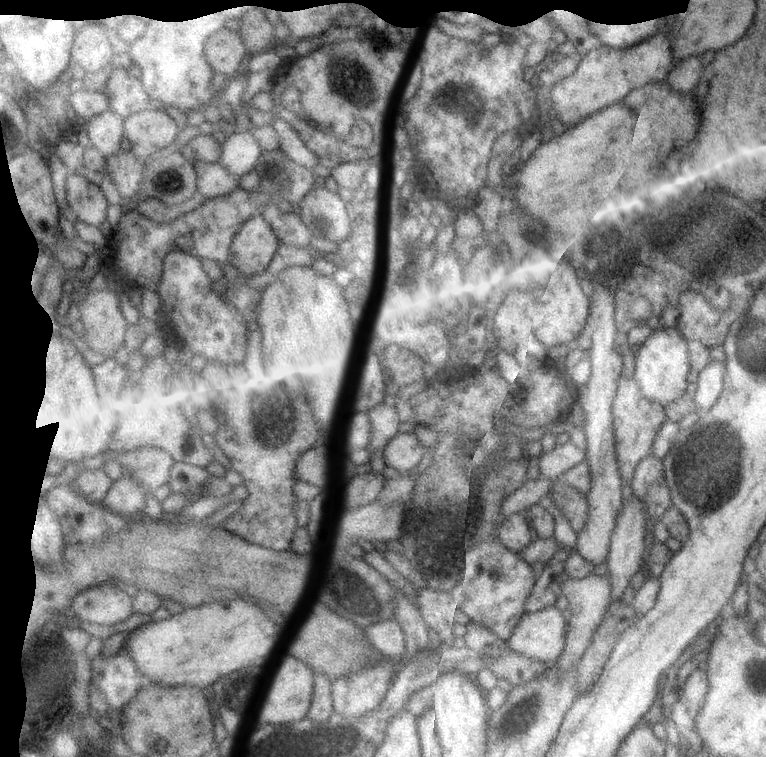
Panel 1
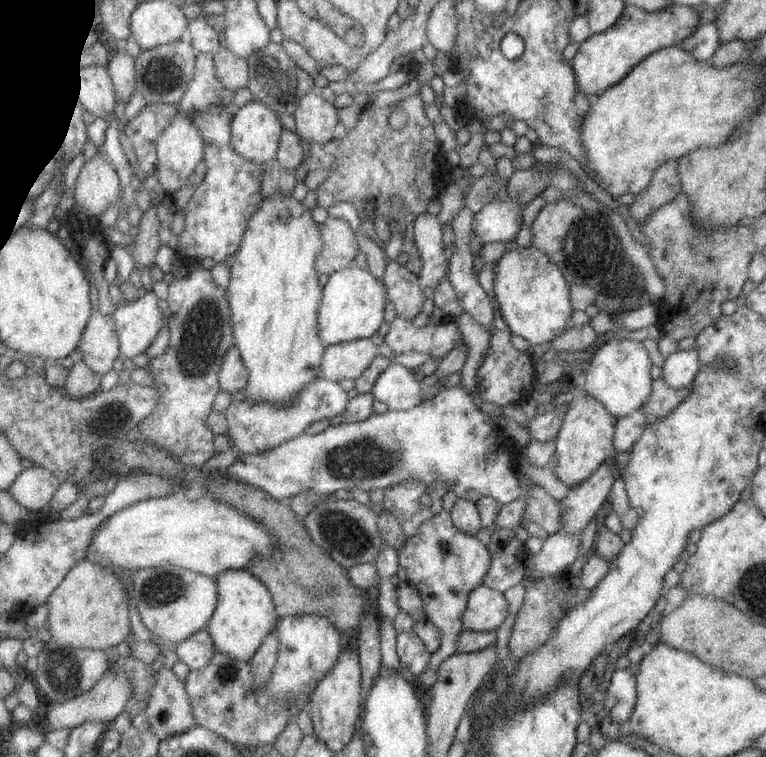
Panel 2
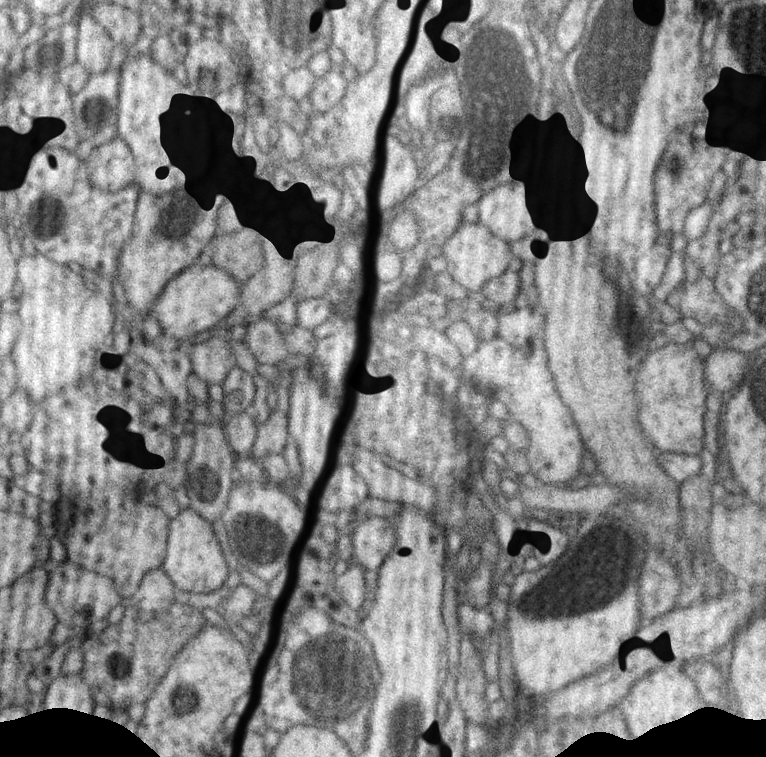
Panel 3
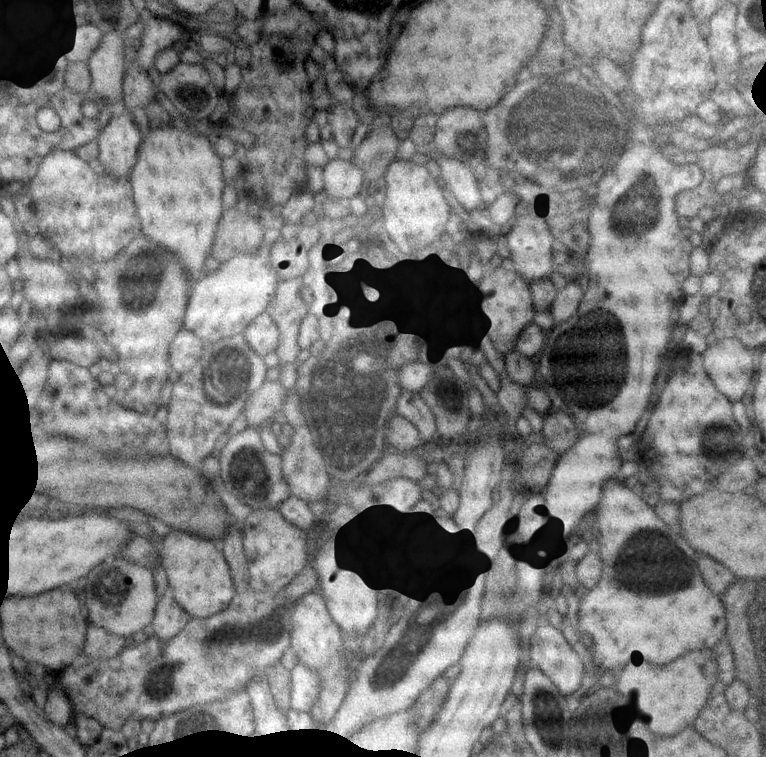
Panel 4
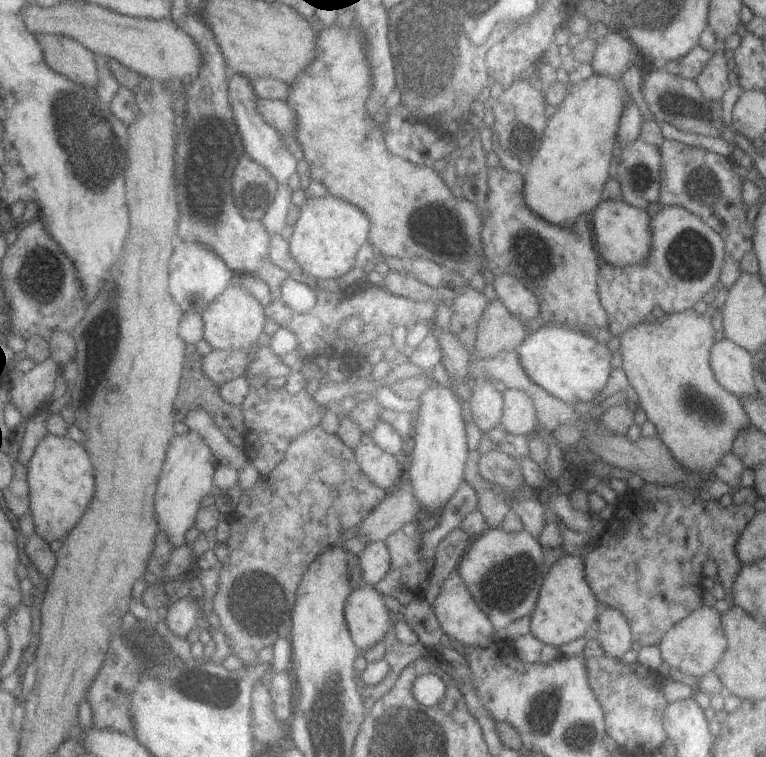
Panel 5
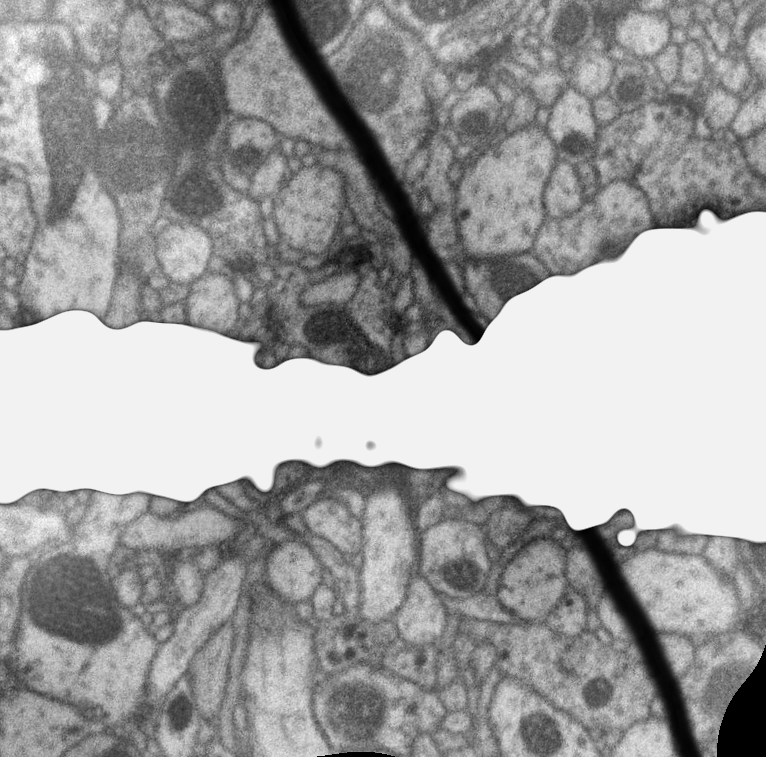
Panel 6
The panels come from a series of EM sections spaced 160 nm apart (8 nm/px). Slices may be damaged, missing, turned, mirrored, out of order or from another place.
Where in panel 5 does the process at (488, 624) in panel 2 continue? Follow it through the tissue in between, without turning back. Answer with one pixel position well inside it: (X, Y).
(368, 619)

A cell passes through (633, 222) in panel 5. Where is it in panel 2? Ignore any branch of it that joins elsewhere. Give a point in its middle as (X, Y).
(256, 130)

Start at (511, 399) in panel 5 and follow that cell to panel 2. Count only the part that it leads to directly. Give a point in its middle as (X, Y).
(233, 378)

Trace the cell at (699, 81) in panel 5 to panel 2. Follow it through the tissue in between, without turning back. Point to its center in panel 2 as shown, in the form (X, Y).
(117, 11)

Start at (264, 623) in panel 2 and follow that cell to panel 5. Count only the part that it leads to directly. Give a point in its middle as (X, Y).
(565, 610)

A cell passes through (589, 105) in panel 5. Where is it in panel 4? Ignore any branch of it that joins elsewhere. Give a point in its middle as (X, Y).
(176, 185)

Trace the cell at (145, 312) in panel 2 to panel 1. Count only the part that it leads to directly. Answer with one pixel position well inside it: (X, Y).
(148, 423)

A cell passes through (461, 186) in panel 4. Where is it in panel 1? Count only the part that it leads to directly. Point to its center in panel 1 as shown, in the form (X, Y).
(604, 499)

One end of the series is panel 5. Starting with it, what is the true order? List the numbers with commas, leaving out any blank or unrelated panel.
5, 3, 6, 4, 1, 2

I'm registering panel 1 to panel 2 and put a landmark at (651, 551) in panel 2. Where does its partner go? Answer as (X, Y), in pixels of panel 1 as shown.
(717, 553)

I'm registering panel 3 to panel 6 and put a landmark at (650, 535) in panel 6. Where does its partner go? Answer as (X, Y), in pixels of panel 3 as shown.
(27, 488)

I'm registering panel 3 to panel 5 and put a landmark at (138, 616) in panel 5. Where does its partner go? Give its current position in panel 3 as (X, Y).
(595, 529)

